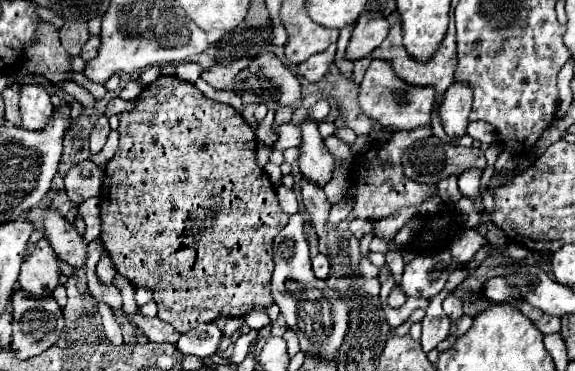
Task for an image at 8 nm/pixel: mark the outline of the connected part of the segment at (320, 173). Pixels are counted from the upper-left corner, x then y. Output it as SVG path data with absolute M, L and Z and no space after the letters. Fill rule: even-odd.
M312 121L302 123L302 145L300 145L300 159L298 159L298 167L304 175L304 179L308 179L310 183L324 187L332 175L334 175L334 167L336 167L336 159L328 153L328 149L324 147L324 141L318 133L318 125Z

